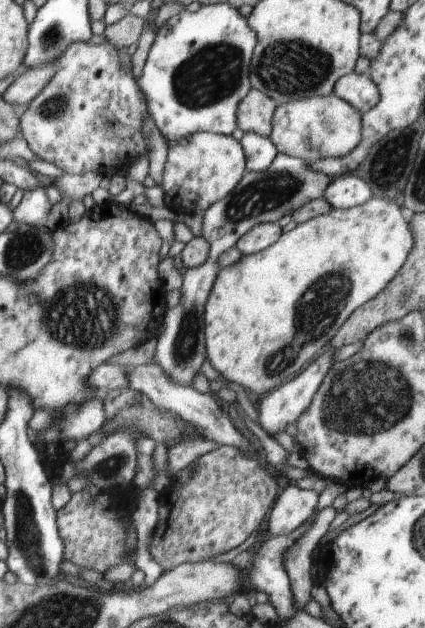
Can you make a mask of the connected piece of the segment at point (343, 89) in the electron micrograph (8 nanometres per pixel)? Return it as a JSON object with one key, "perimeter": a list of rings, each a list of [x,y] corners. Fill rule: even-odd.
{"perimeter":[[[360,73],[343,75],[334,84],[333,94],[350,103],[360,115],[370,111],[380,101],[380,92],[370,76]]]}

